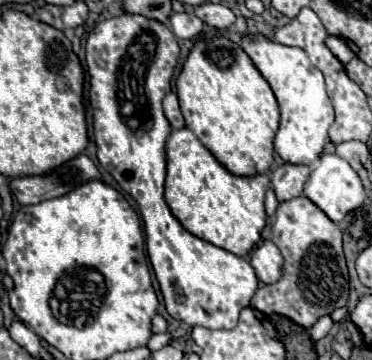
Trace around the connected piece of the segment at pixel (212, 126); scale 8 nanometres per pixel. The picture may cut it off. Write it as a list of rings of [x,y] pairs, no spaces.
[[[224,37],[214,39],[198,39],[176,79],[176,95],[180,99],[180,109],[186,119],[186,127],[202,141],[204,147],[210,149],[210,153],[232,173],[242,177],[252,177],[258,173],[266,173],[274,161],[274,135],[278,131],[280,111],[276,97],[266,83],[266,79],[260,75],[260,71],[254,67],[250,57],[242,51],[240,45],[232,43]]]

